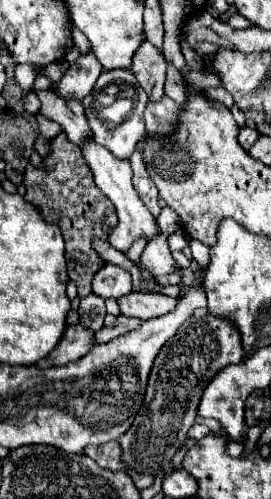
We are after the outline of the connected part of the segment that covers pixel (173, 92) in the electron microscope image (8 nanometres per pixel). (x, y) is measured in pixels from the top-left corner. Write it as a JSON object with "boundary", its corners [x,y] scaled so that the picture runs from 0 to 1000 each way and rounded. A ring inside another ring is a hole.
{"boundary":[[[616,122],[616,166],[609,166],[609,186],[653,202],[653,206],[683,206],[690,190],[683,190],[683,170],[675,170],[675,150],[653,134],[638,134],[638,126]]]}

